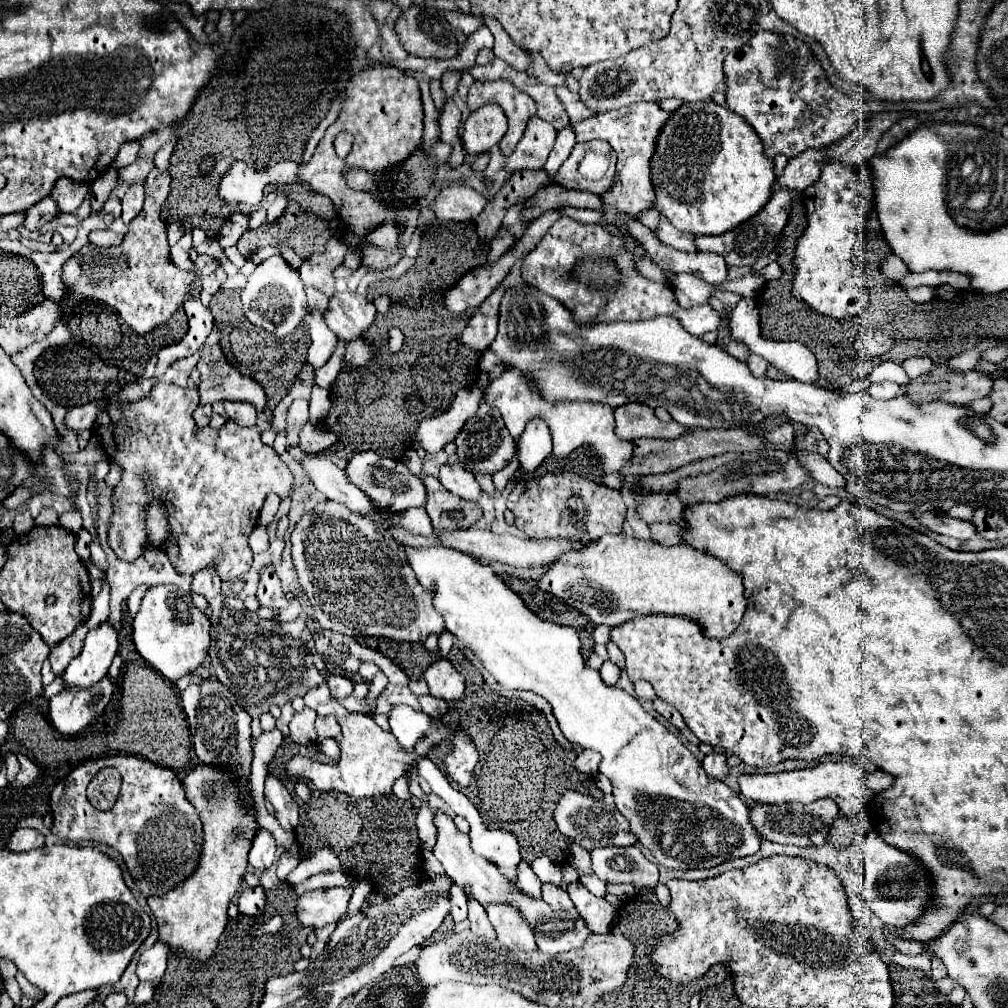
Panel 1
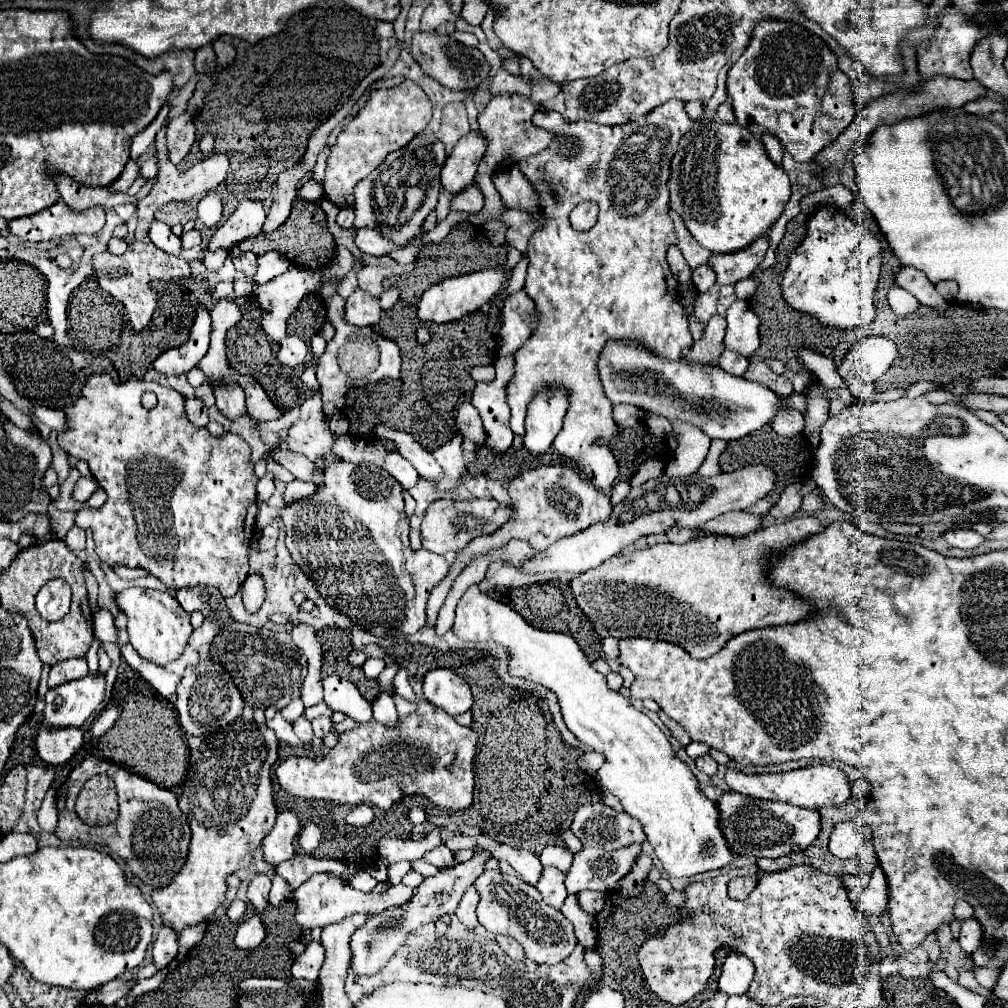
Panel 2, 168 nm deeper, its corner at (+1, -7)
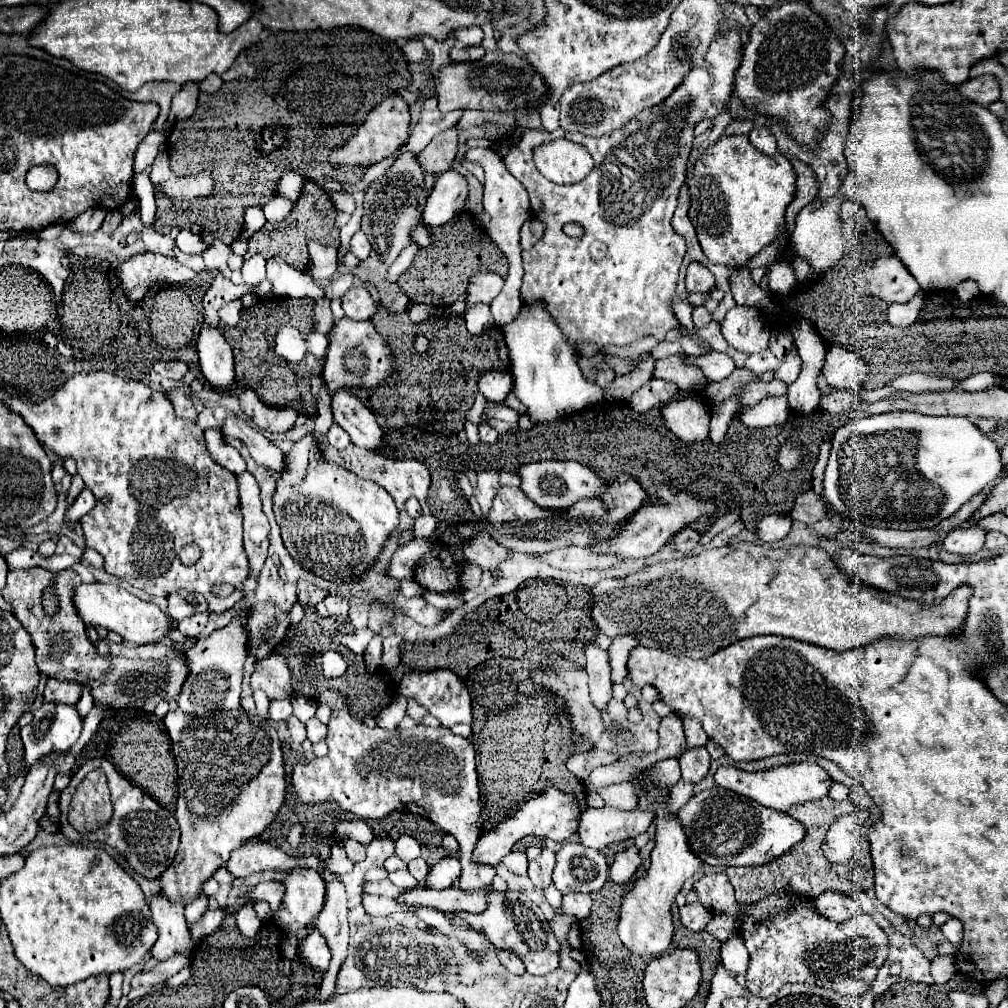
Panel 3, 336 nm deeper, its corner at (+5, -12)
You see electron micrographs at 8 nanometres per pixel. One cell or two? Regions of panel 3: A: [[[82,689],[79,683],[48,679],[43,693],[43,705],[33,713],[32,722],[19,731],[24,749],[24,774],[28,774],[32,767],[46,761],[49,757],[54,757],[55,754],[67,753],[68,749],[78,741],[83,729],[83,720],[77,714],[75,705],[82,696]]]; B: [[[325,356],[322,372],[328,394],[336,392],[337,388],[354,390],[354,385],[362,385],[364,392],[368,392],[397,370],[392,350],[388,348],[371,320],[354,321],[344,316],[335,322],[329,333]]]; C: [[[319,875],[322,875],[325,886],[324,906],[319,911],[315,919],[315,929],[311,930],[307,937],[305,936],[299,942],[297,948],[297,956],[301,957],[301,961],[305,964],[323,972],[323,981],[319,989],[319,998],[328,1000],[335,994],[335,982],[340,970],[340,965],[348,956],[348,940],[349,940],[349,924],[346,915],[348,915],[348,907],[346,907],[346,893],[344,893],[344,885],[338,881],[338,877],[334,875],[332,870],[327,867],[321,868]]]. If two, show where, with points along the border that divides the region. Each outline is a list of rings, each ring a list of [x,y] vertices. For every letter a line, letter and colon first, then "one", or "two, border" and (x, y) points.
A: two, border (43, 703), (55, 702), (74, 706)
B: one
C: two, border (315, 929), (325, 939), (331, 953), (329, 965), (323, 972)

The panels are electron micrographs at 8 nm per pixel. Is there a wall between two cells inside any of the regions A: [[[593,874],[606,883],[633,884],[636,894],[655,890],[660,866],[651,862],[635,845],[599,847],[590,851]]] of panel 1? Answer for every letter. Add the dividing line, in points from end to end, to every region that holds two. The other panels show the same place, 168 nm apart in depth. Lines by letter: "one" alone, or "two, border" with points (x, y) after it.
A: one

